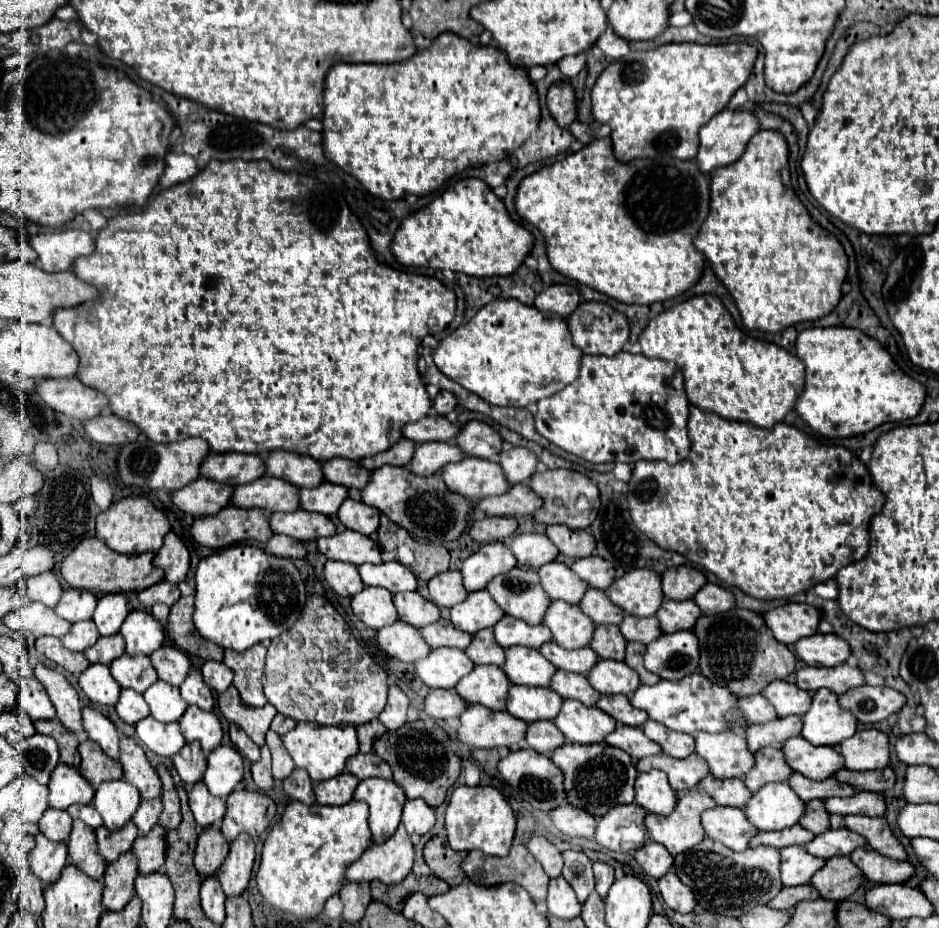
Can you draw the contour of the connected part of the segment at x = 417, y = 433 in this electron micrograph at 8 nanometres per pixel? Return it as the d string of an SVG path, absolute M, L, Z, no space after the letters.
M427 415L421 421L409 423L403 429L403 437L415 443L429 443L429 441L453 441L455 433L459 431L457 425L449 423L441 415Z

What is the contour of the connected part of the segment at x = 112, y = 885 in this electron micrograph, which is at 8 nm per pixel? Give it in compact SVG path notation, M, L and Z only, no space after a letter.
M123 853L123 857L107 865L103 875L105 911L121 911L135 897L135 887L133 887L135 877L137 869L135 869L135 857L131 857L131 853Z

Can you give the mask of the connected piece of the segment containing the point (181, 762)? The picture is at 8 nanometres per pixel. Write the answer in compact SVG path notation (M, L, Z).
M187 743L175 757L173 765L187 789L191 789L197 781L203 779L207 769L207 757L195 743Z

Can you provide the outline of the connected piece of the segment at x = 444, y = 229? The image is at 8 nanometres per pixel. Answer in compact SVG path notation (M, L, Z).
M459 179L437 199L403 219L391 241L391 253L403 267L431 267L471 277L511 275L529 255L533 235L517 225L501 199L481 179Z

